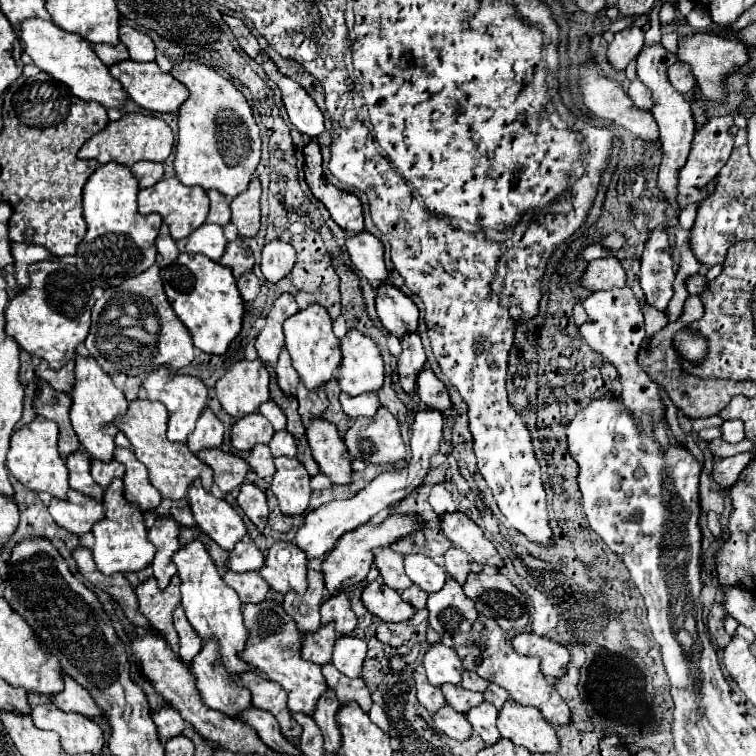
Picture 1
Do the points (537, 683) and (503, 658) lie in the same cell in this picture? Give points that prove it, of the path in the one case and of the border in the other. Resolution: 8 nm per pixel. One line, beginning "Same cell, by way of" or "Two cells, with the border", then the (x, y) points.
Same cell, by way of (518, 677)

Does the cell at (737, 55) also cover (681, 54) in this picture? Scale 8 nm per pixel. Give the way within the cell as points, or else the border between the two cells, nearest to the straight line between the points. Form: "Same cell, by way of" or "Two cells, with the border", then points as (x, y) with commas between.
Same cell, by way of (711, 49)

